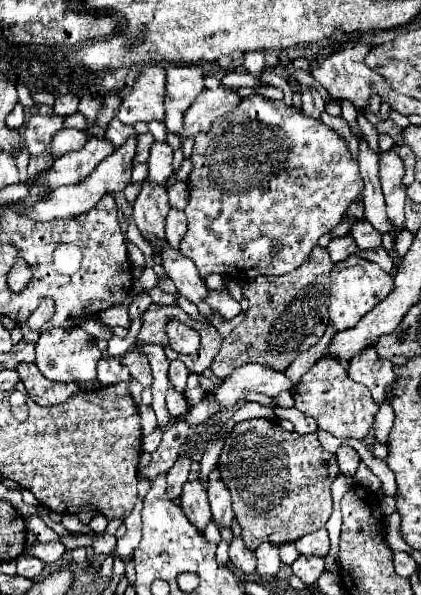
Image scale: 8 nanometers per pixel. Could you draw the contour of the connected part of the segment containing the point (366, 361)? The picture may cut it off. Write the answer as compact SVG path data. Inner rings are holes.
M369 344L365 350L361 350L361 354L353 356L349 360L349 368L347 368L347 376L355 382L365 384L375 402L385 402L385 388L395 380L393 374L393 364L385 358L379 358L375 352L375 344Z

